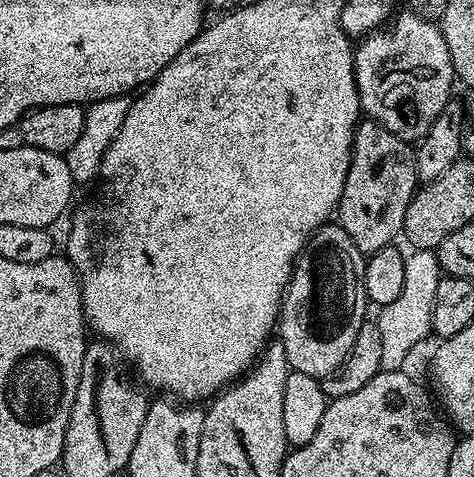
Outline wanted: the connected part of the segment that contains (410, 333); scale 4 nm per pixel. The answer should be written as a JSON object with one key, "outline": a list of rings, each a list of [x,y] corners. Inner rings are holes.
{"outline":[[[412,249],[405,257],[405,288],[401,288],[401,296],[393,300],[393,304],[382,307],[378,311],[377,321],[381,328],[381,364],[384,370],[397,370],[404,365],[403,357],[422,340],[426,334],[432,333],[431,313],[437,296],[437,284],[441,277],[439,255],[434,250]]]}

